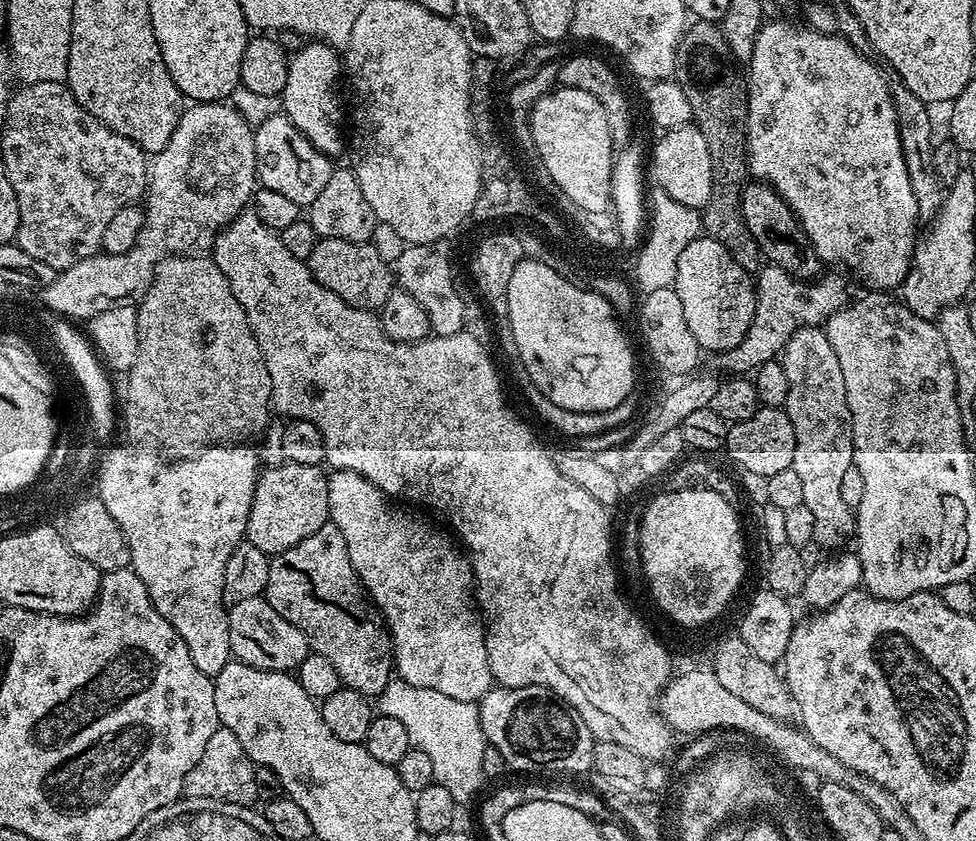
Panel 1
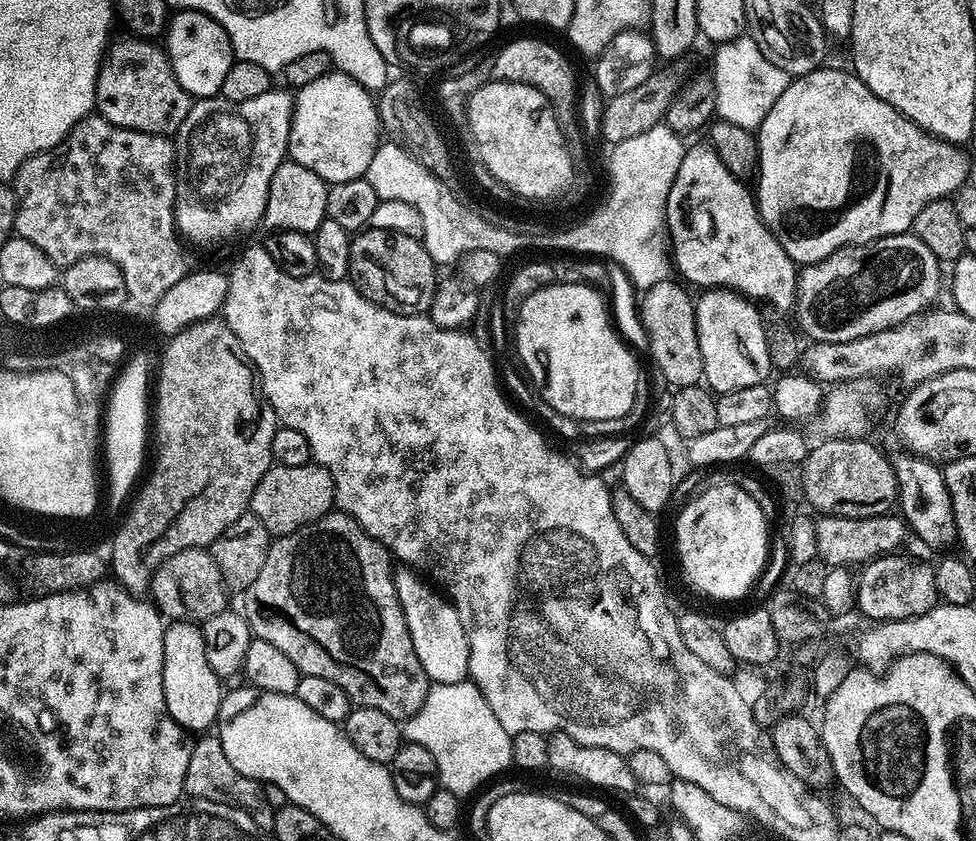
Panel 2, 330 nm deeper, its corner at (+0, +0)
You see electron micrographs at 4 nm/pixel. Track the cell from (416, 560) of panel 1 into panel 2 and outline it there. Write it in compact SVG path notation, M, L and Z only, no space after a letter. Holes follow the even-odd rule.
M407 566L397 567L392 581L414 642L414 654L418 654L418 662L422 662L422 670L426 670L429 681L432 684L453 684L469 679L468 629L458 618L452 601L441 595L423 575Z

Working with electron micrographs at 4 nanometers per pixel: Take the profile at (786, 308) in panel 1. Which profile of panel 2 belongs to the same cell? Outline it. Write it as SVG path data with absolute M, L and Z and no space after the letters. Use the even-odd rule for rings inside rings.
M911 234L880 236L868 244L839 248L825 260L799 269L794 297L795 323L805 337L810 336L808 338L822 343L850 342L851 339L903 325L919 317L916 315L920 310L935 298L940 286L940 268L941 261L928 249L926 242Z

